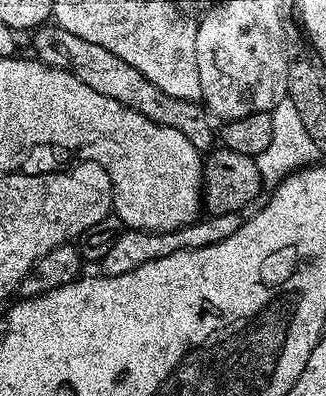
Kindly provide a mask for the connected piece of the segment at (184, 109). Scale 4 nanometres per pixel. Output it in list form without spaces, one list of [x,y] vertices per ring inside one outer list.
[[[43,26],[33,33],[33,55],[50,68],[63,68],[71,72],[84,86],[92,86],[92,90],[104,94],[104,98],[116,98],[124,106],[144,114],[146,120],[156,122],[160,126],[168,126],[172,130],[180,130],[192,146],[203,154],[209,153],[216,144],[216,128],[213,128],[211,117],[201,103],[184,98],[172,98],[172,94],[164,94],[160,86],[148,82],[136,66],[128,66],[124,58],[116,58],[112,50],[104,50],[104,46],[96,46],[96,42],[84,42],[84,38],[76,38],[76,34],[68,34],[68,30],[57,26]]]

